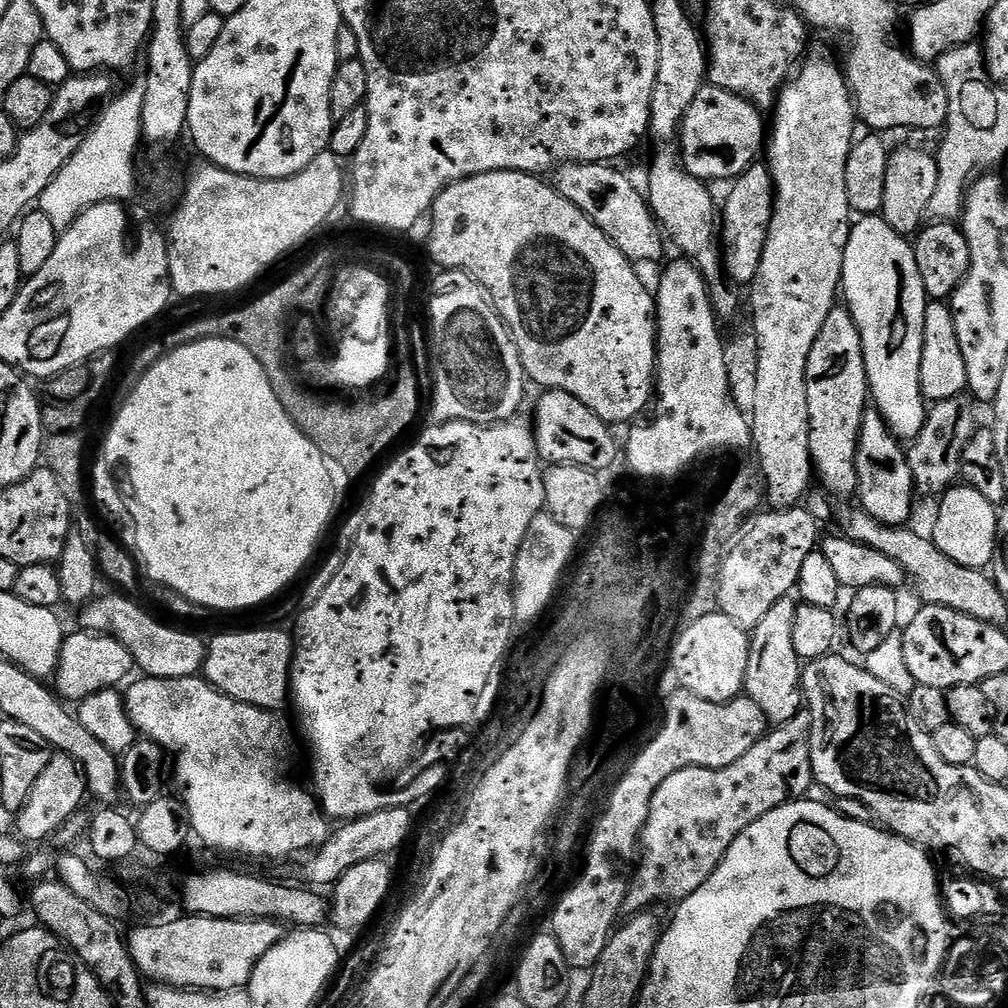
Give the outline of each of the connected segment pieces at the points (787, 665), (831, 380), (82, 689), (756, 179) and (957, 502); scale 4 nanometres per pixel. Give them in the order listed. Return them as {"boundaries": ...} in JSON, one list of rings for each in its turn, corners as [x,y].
{"boundaries":[[[[787,595],[774,602],[774,606],[770,606],[770,614],[766,614],[766,618],[751,629],[748,642],[743,695],[749,696],[758,705],[758,710],[762,710],[767,723],[772,726],[790,722],[790,718],[802,712],[802,661],[794,650],[794,620],[798,604],[792,599],[791,595]]],[[[847,307],[832,308],[826,322],[822,322],[818,338],[814,338],[814,350],[810,350],[810,358],[806,362],[806,402],[810,422],[810,454],[815,475],[824,483],[823,489],[829,495],[851,497],[856,491],[856,447],[862,418],[870,408],[870,393],[862,338]]],[[[77,631],[73,636],[72,633],[65,635],[54,677],[55,691],[64,702],[79,702],[99,692],[105,692],[107,688],[119,689],[133,675],[131,672],[134,672],[130,650],[120,639],[99,631]]],[[[754,162],[741,176],[736,177],[729,188],[732,189],[729,190],[728,197],[722,200],[722,227],[718,232],[722,241],[724,271],[729,281],[737,280],[738,283],[748,286],[758,274],[758,262],[762,262],[768,224],[772,220],[772,171],[767,163]]],[[[952,486],[939,497],[940,509],[936,512],[936,525],[930,531],[930,538],[958,566],[987,569],[996,549],[997,505],[992,504],[978,490],[967,486]]]]}

